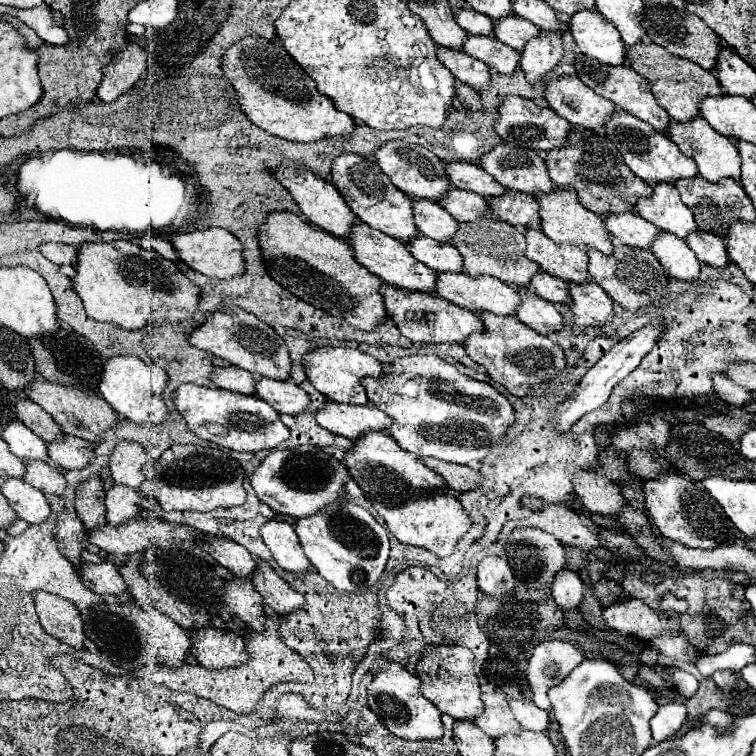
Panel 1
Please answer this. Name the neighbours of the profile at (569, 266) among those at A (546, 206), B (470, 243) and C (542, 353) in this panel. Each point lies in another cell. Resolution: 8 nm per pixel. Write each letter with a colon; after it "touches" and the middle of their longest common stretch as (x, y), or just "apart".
A: touches (560, 242)
B: touches (527, 256)
C: apart

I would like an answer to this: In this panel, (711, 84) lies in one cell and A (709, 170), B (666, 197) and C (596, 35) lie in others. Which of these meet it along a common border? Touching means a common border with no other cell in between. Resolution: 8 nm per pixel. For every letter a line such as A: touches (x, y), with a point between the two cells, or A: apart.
A: touches (686, 121)
B: apart
C: touches (624, 55)

